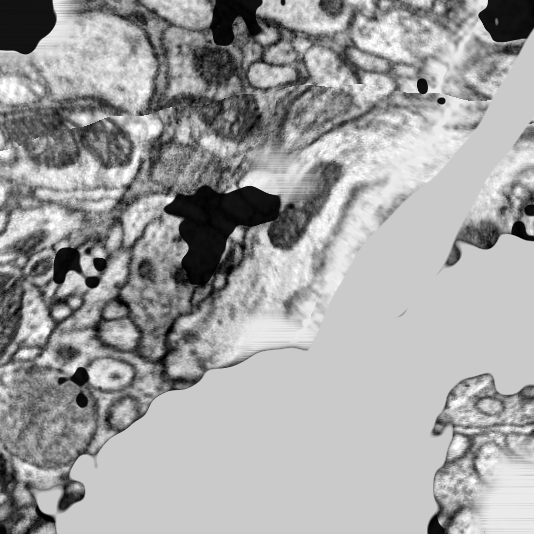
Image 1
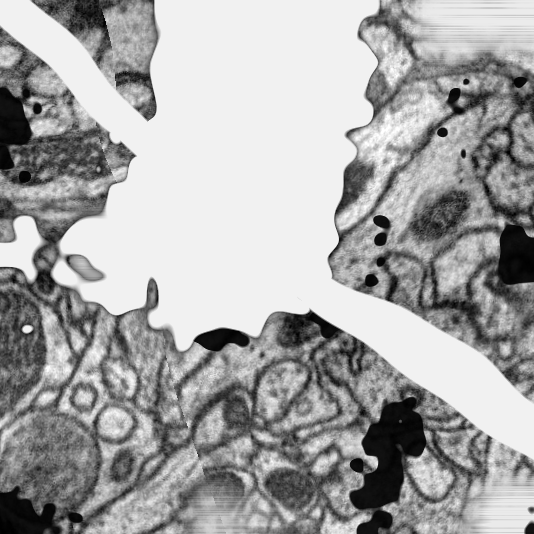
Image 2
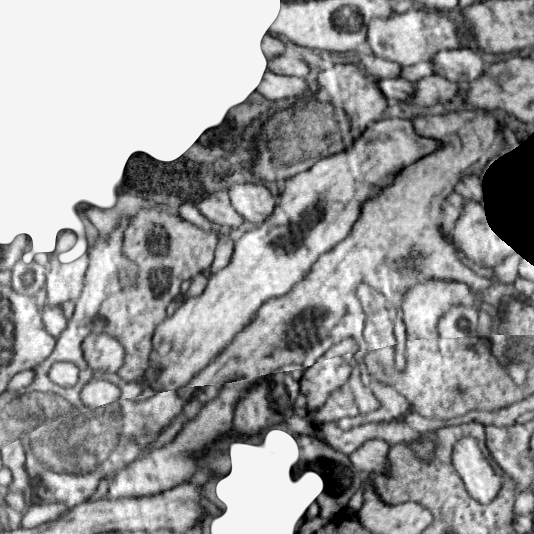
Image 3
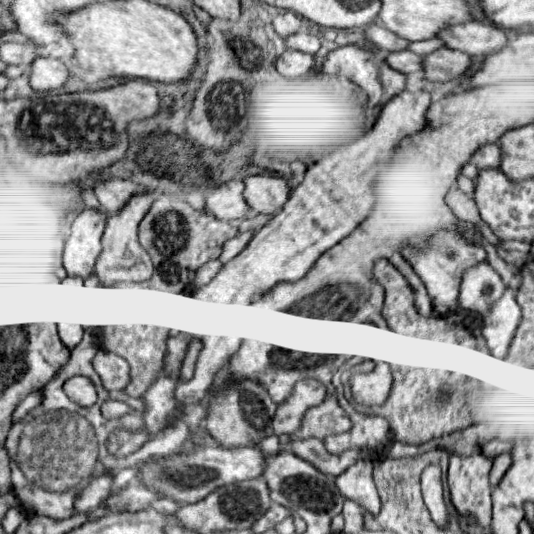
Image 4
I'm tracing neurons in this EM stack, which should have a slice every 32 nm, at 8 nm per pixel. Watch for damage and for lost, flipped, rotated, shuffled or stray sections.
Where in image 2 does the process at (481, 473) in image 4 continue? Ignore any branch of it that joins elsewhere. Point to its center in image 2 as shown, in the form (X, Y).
(455, 444)

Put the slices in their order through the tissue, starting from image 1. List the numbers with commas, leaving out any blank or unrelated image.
1, 2, 3, 4

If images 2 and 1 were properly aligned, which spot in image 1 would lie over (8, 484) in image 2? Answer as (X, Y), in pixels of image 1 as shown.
(4, 428)

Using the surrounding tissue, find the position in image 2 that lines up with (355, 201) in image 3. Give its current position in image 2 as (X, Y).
(384, 171)

